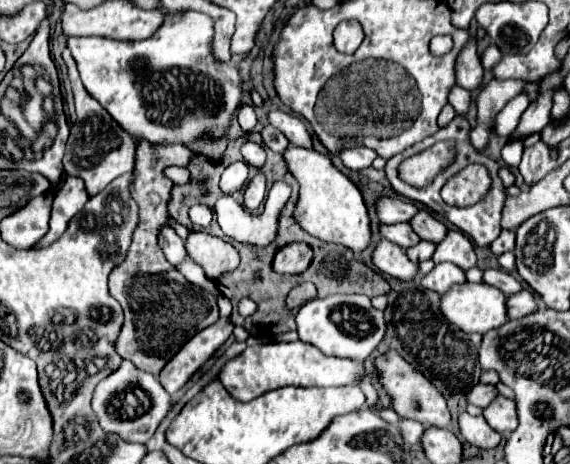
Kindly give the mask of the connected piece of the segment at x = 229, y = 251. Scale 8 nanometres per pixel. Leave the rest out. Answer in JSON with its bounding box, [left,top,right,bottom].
[185,232,239,280]

